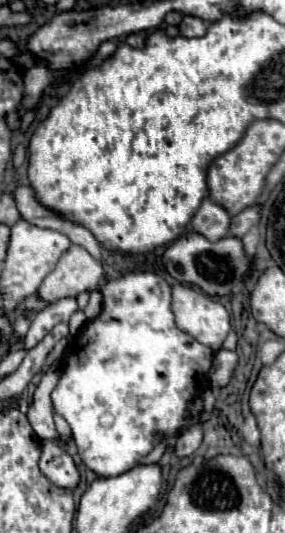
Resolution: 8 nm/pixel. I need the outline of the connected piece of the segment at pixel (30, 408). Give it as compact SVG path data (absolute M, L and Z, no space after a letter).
M61 360L55 361L43 375L43 379L33 395L33 403L21 401L21 409L27 415L33 431L41 439L51 439L51 441L55 441L55 439L59 441L59 433L53 423L53 407L51 407L51 391L59 381L59 363Z

